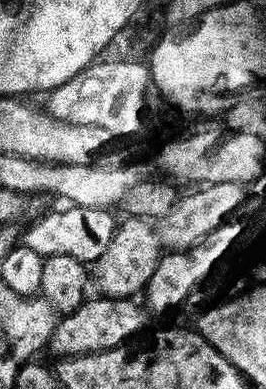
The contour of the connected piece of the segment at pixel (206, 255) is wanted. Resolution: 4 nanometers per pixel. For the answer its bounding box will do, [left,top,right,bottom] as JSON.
[144,220,242,314]

